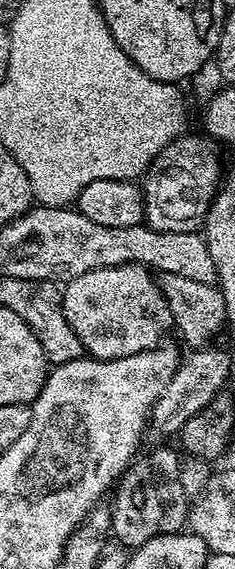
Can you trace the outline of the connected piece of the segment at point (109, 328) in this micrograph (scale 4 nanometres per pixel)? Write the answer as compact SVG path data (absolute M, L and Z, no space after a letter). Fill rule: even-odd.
M121 263L81 273L62 288L61 294L65 317L73 325L82 350L92 359L120 359L151 351L173 327L156 276L141 263Z

